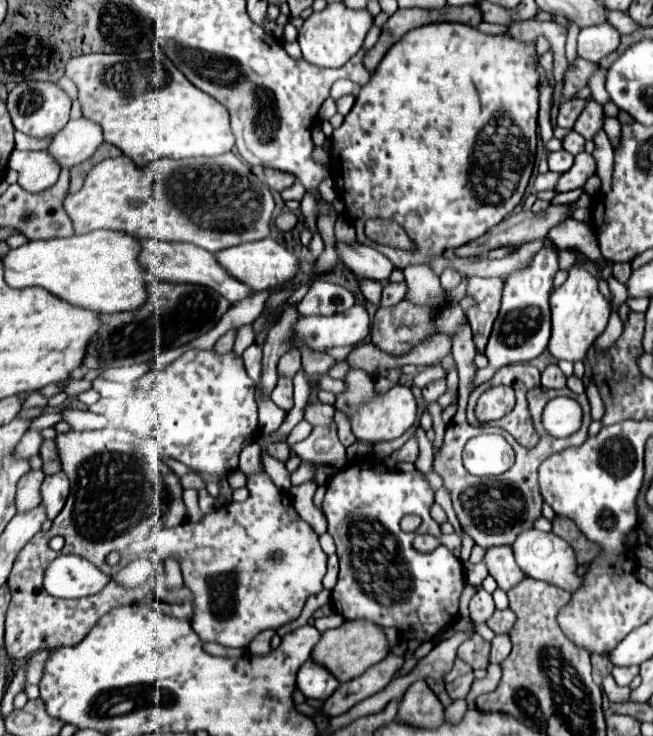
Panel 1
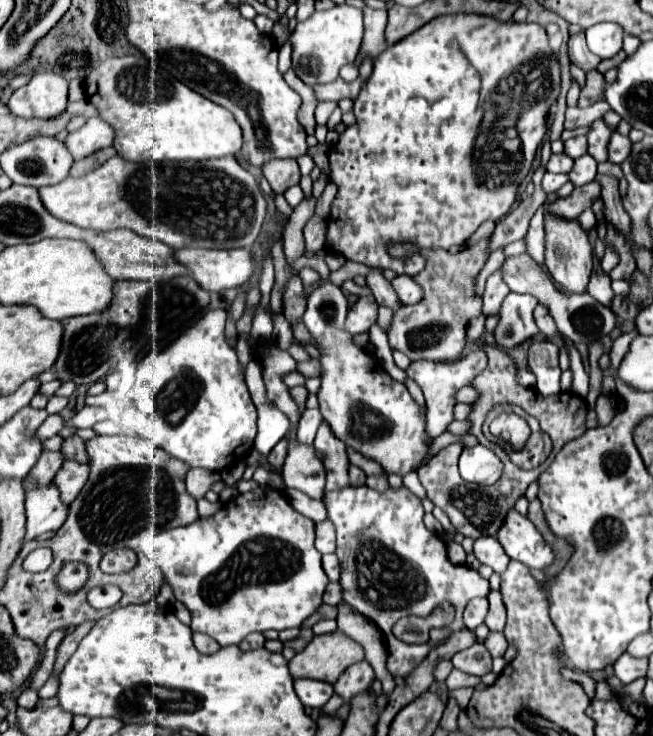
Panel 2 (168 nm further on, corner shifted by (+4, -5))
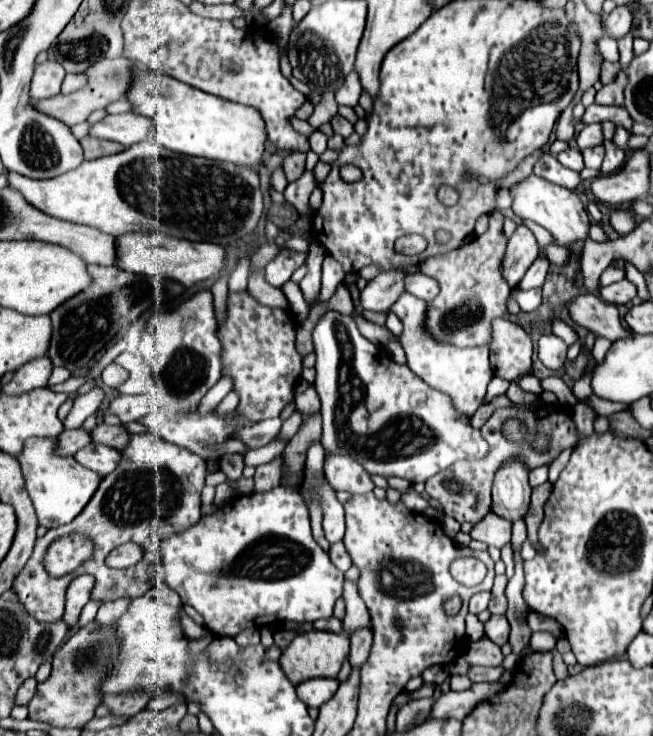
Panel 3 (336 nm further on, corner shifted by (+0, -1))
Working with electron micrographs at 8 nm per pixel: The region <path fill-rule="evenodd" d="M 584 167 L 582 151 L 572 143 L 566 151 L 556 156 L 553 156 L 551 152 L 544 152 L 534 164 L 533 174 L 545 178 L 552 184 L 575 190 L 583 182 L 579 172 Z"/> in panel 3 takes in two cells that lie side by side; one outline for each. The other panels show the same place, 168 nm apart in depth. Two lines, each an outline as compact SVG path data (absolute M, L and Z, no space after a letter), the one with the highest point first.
M573 143L570 144L566 151L556 155L556 159L558 159L558 162L562 166L569 168L569 170L575 170L576 172L581 172L585 167L582 151Z
M544 152L534 164L533 169L535 176L545 178L548 182L568 188L568 190L575 190L583 182L579 172L562 166L551 152Z

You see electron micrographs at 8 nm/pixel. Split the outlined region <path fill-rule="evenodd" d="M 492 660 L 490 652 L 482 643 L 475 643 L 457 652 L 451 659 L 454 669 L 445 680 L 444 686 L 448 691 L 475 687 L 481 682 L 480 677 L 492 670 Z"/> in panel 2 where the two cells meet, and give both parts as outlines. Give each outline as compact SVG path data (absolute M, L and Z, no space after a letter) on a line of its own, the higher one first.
M475 643L452 657L454 669L462 670L476 677L484 676L492 670L492 658L484 644Z
M452 669L447 680L445 680L444 686L447 687L448 691L464 690L469 687L475 687L480 682L480 677L467 674L467 672L462 672L462 670Z

